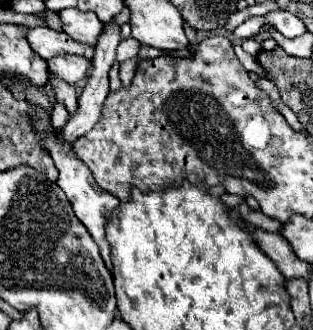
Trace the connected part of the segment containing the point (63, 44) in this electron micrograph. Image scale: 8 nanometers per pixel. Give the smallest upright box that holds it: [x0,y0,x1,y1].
[27,26,95,60]

